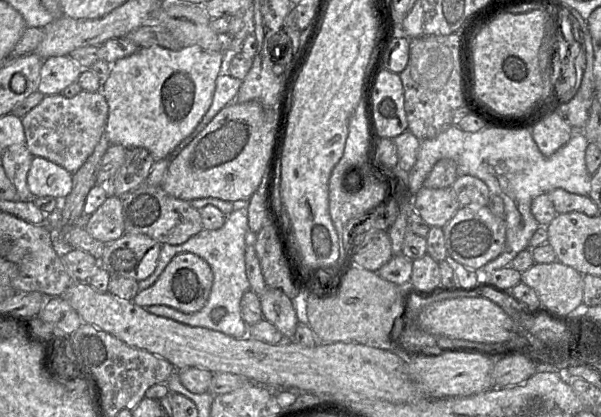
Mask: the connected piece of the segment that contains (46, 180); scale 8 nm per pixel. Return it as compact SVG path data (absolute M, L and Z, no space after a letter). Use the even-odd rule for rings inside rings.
M34 156L27 185L34 197L52 196L63 200L72 190L72 174L43 157Z

